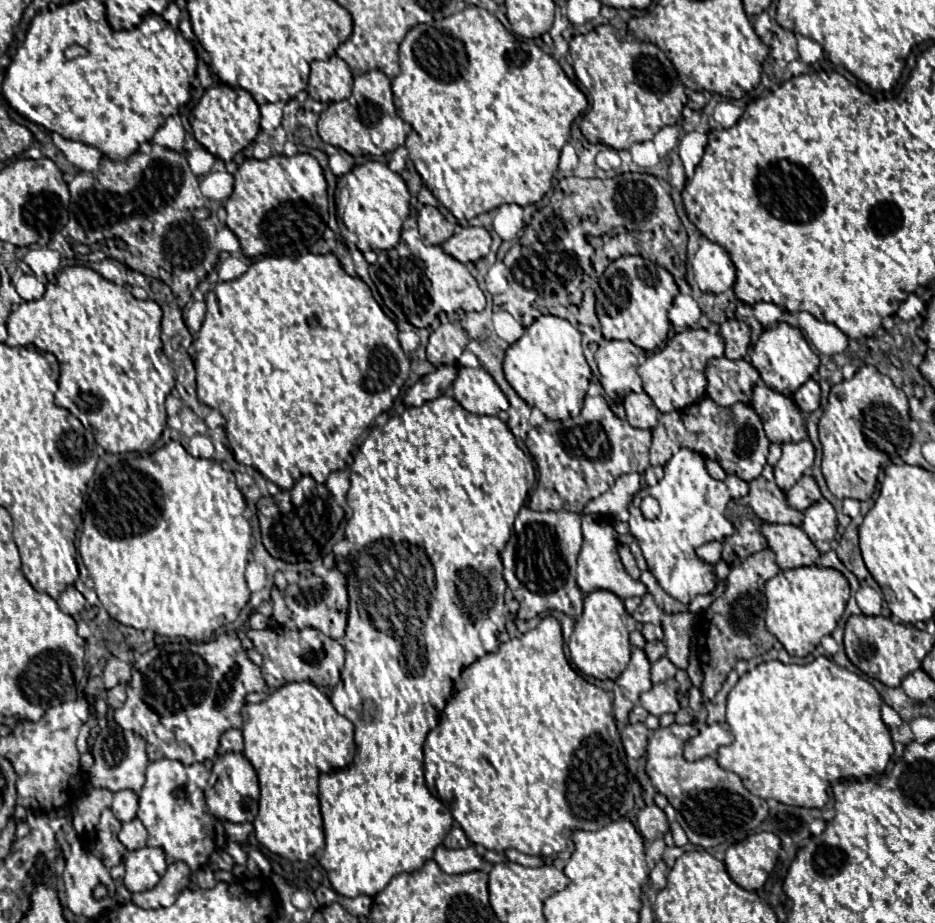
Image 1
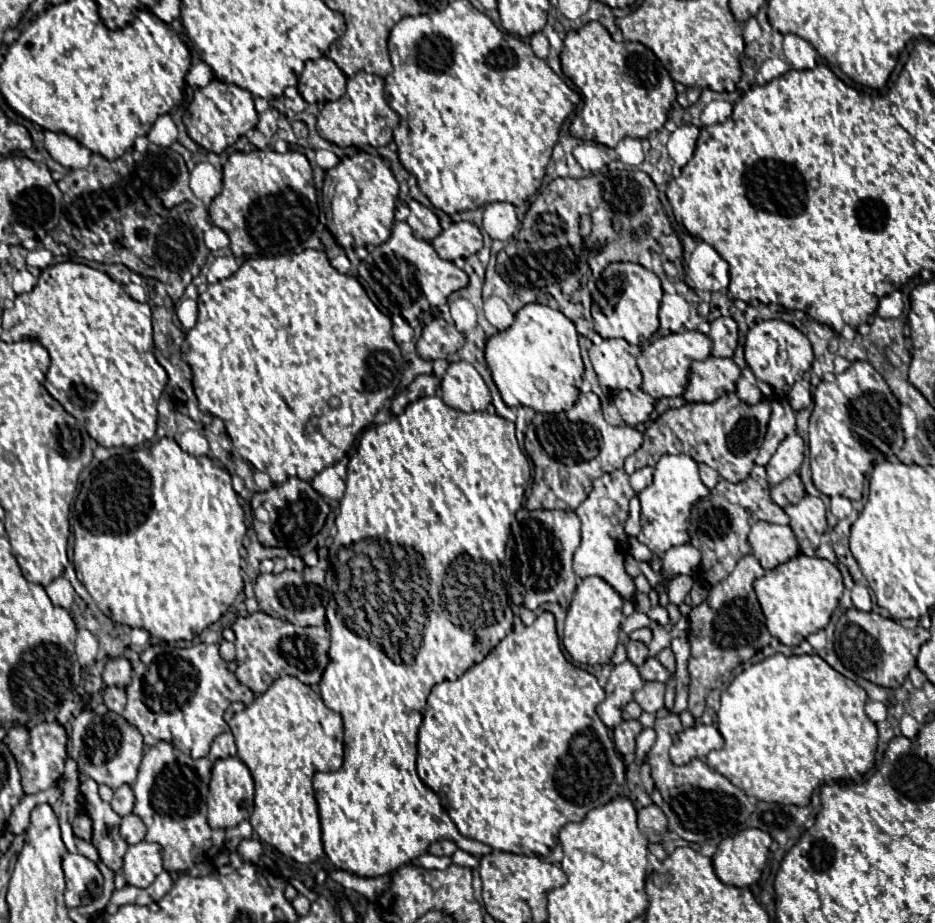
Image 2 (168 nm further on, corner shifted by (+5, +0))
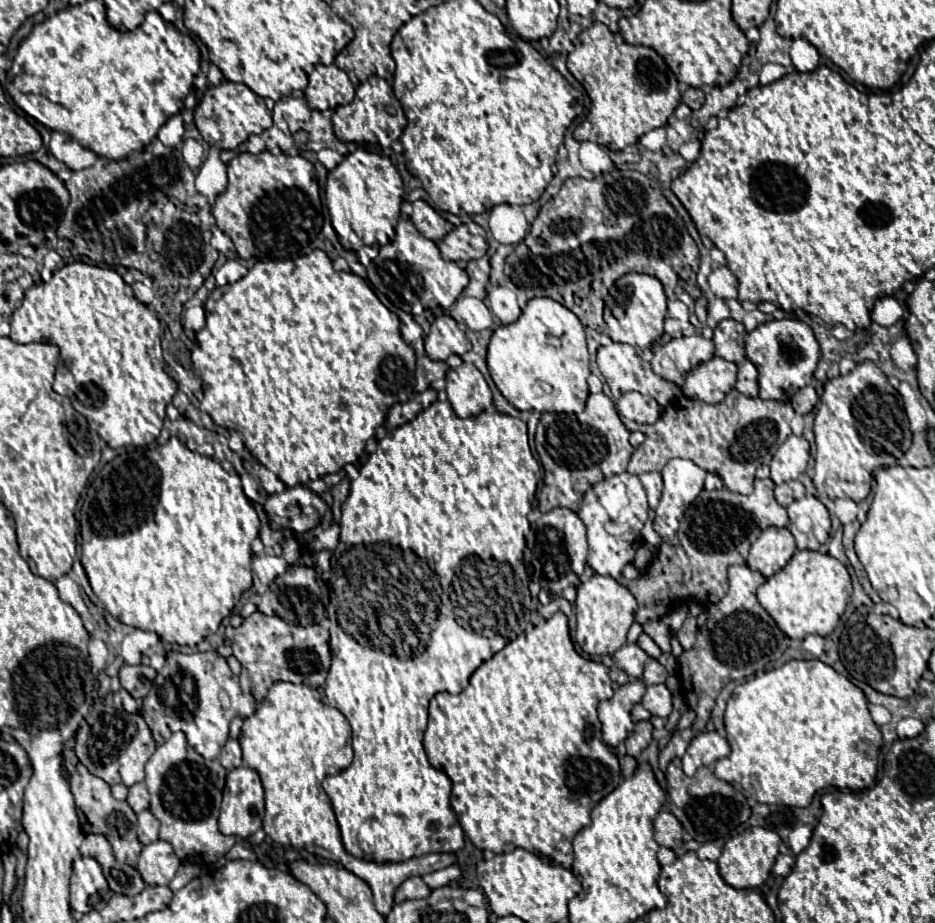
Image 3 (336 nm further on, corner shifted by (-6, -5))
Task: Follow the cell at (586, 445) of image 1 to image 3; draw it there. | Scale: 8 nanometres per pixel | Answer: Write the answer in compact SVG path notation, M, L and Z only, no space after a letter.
M610 399L610 421L604 421L604 417L596 417L600 421L590 423L588 427L584 427L576 415L566 415L566 413L542 413L540 423L538 423L538 433L536 433L536 451L540 457L540 463L544 468L543 487L541 489L540 497L538 497L538 507L542 513L556 509L556 507L568 507L572 511L578 511L580 507L580 499L582 493L586 489L590 489L596 481L610 477L614 473L622 473L626 471L626 465L630 461L632 455L632 445L628 443L630 431L622 425L618 411Z

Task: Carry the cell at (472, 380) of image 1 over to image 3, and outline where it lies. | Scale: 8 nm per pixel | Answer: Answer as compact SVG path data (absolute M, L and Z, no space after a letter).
M462 363L446 373L446 393L458 417L478 415L492 407L492 391L472 363Z

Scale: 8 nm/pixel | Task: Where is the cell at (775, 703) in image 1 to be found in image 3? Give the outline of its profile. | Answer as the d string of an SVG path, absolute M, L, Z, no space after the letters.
M818 659L788 661L780 669L766 671L738 685L728 699L724 723L732 753L716 763L714 775L738 791L742 785L744 795L758 803L808 807L814 793L824 787L868 789L876 781L882 733L870 717L866 697L846 677Z

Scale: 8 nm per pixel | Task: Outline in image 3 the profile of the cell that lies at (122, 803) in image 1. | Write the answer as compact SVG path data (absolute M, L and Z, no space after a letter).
M136 783L136 785L132 785L126 801L128 801L128 805L130 805L136 813L148 809L148 807L150 807L150 793L148 793L146 785L144 785L144 783Z

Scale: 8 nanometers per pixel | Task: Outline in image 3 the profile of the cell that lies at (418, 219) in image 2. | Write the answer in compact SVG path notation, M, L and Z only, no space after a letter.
M414 201L412 209L414 213L410 221L426 239L440 241L446 235L446 221L426 201Z

